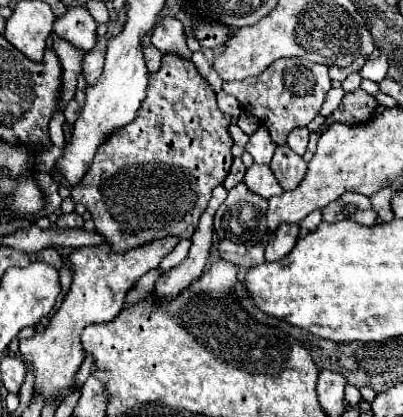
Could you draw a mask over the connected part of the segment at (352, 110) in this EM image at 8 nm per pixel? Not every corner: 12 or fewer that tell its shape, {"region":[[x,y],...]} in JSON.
{"region":[[358,89],[342,97],[340,107],[326,119],[346,125],[372,117],[376,101]]}

